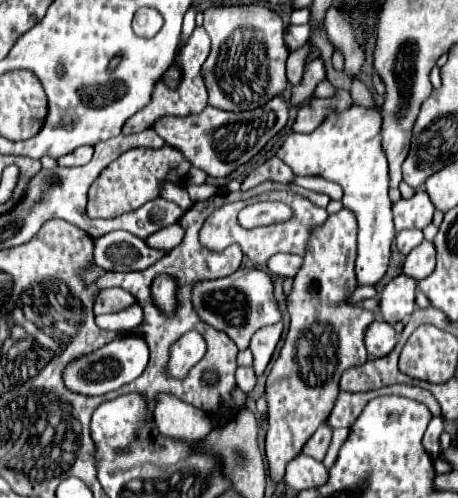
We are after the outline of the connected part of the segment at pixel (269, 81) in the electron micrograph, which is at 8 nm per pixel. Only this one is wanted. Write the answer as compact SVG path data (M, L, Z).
M261 3L211 5L203 9L203 27L211 37L211 53L201 69L211 107L249 111L283 93L289 49L283 41L283 21L271 7Z

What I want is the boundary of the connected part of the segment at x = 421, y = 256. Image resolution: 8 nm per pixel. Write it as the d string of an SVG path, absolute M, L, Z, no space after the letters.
M423 241L417 249L413 249L403 265L403 273L421 281L431 275L435 269L435 245L431 241Z

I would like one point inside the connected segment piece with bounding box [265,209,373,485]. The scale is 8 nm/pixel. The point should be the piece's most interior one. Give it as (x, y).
(325, 337)

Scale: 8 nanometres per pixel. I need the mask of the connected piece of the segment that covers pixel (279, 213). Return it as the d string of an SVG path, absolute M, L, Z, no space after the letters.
M253 203L239 213L243 227L268 226L291 217L291 209L283 203Z

